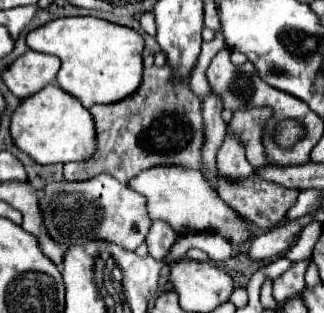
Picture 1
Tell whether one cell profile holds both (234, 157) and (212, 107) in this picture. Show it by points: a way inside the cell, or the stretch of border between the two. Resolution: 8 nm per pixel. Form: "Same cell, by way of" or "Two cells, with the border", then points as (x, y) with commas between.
Two cells, with the border (218, 172), (216, 156), (219, 152), (220, 146), (223, 144), (226, 132), (228, 130)

